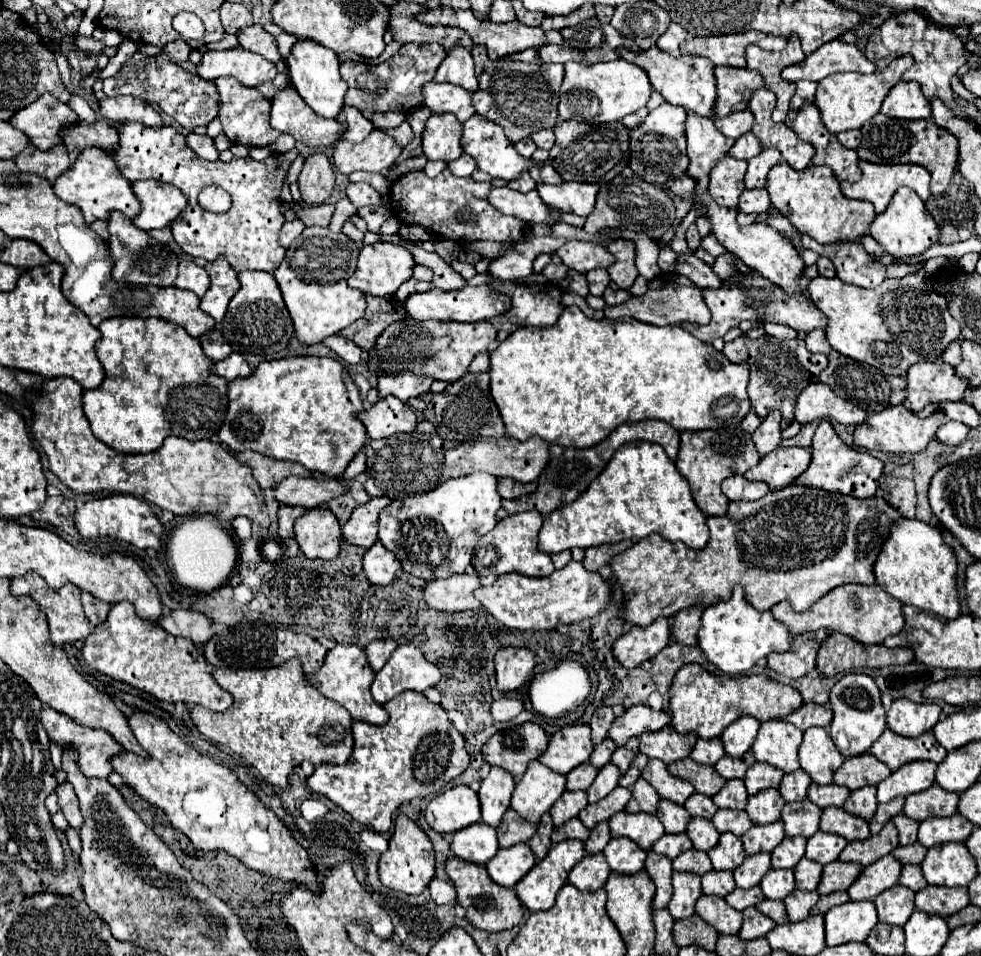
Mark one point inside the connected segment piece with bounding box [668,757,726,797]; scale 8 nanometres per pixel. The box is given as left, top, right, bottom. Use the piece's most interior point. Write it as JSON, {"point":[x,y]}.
{"point":[705,780]}

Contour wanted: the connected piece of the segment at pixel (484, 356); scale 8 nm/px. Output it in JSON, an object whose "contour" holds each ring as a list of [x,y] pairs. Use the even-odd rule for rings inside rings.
{"contour":[[[482,351],[482,353],[478,353],[474,357],[474,361],[470,365],[470,371],[472,373],[480,373],[480,371],[488,371],[488,367],[490,367],[490,353]]]}

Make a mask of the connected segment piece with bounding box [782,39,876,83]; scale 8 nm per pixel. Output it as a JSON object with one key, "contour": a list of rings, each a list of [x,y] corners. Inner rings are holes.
{"contour":[[[834,39],[830,43],[824,43],[820,49],[810,53],[802,63],[790,65],[782,71],[782,77],[786,81],[820,81],[834,73],[844,71],[856,71],[856,73],[874,73],[876,65],[866,59],[866,55],[850,43],[844,43],[842,39]]]}

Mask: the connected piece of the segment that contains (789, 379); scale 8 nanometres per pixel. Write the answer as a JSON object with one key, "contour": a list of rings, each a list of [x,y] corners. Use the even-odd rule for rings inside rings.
{"contour":[[[762,335],[758,339],[738,337],[736,341],[726,343],[722,353],[732,363],[746,361],[750,365],[748,395],[752,401],[752,409],[760,417],[766,417],[766,413],[770,411],[780,411],[786,421],[794,421],[794,405],[800,391],[814,379],[818,379],[820,371],[828,365],[826,355],[806,351],[806,343],[798,337],[794,339],[778,339],[772,335]]]}

